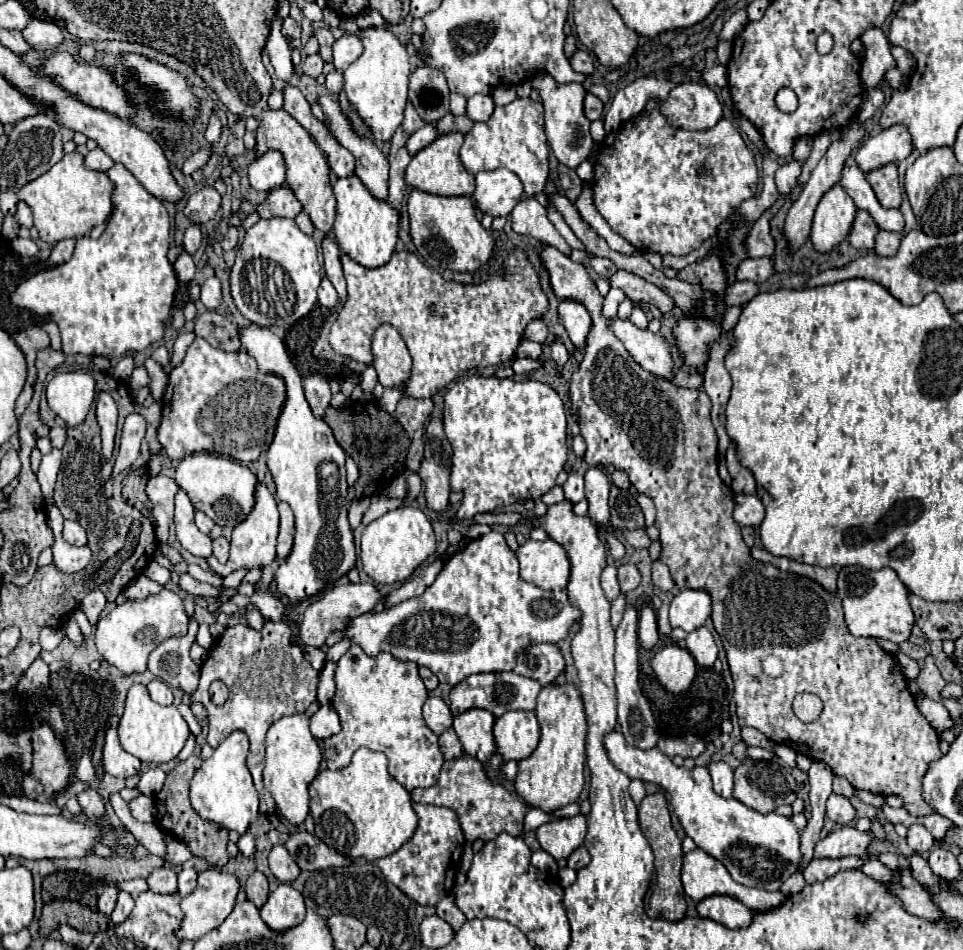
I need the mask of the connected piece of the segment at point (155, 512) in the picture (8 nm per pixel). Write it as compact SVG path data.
M152 476L148 480L148 486L146 486L146 494L152 502L152 516L154 516L154 522L156 522L156 536L158 536L158 542L166 542L168 540L168 526L172 522L172 516L174 516L174 494L178 492L178 484L174 478L168 478L168 476Z

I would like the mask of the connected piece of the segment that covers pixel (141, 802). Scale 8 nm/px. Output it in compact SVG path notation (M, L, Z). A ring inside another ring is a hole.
M138 796L136 800L130 802L130 810L132 810L132 816L140 822L154 822L154 814L156 814L156 808L154 808L154 800L148 798L148 796Z

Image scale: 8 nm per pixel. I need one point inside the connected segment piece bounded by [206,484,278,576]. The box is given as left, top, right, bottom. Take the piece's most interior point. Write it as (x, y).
(253, 544)

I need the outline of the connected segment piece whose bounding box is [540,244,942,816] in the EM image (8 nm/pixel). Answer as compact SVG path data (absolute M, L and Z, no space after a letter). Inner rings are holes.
M548 244L542 246L540 260L548 270L554 294L558 298L582 302L592 316L584 360L570 380L572 408L578 414L580 434L586 442L584 460L590 466L614 466L626 472L630 484L634 484L640 494L652 498L656 506L656 528L660 530L662 542L660 562L670 568L680 590L694 588L710 592L714 628L720 634L734 678L734 700L740 726L752 726L776 744L790 746L810 760L826 762L834 774L846 776L854 788L882 796L898 794L904 800L904 808L914 816L932 814L932 808L922 800L922 776L928 764L942 756L938 734L916 708L906 678L892 654L884 652L874 638L856 638L848 632L838 594L826 592L810 578L782 572L750 556L740 526L732 518L734 500L726 496L724 482L718 476L718 438L710 422L712 404L708 394L702 388L678 388L634 362L608 328L610 320L600 314L602 296L582 264L572 262L566 254ZM768 652L778 656L784 664L784 672L778 678L768 678L762 672L762 660ZM800 692L812 692L824 702L818 720L806 724L794 716L792 700Z

